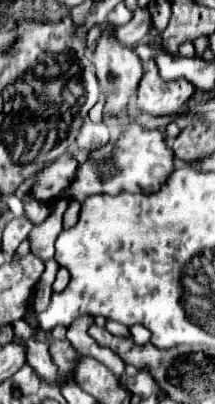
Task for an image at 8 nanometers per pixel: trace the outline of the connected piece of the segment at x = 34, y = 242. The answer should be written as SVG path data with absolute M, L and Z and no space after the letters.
M60 203L52 215L48 215L40 225L36 225L30 233L30 251L38 253L44 261L54 257L54 241L62 231L62 213L66 203Z

